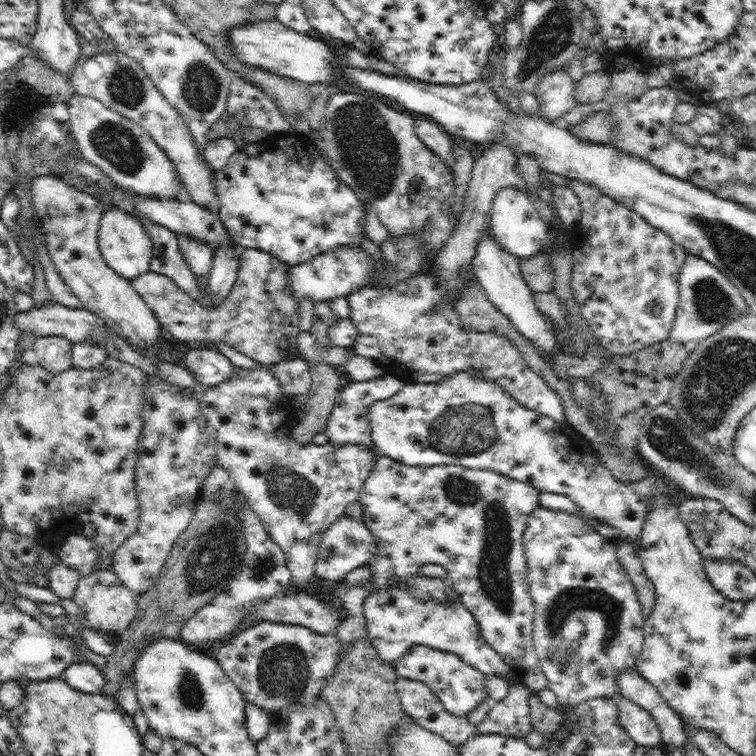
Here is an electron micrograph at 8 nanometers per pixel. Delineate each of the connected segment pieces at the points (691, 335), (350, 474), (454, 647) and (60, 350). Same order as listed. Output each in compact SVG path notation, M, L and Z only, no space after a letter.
M690 253L685 254L685 259L679 274L679 304L668 336L668 339L683 345L692 341L702 342L718 332L727 322L750 311L739 290L717 267Z
M262 364L258 368L234 366L234 374L228 380L222 380L220 384L205 390L198 398L208 429L216 431L217 466L229 471L229 485L239 493L252 512L258 515L270 539L286 555L286 565L290 569L290 588L306 591L317 582L315 562L322 532L326 532L344 515L344 510L350 503L359 500L366 480L382 454L374 446L364 447L352 443L310 443L300 446L291 437L300 413L293 407L290 395L286 395L280 388L279 380L269 365Z
M399 586L382 587L372 592L363 603L367 637L376 647L378 657L393 664L414 645L429 646L457 654L482 674L507 678L511 668L486 642L478 622L468 608L455 600L452 603L418 601Z
M57 336L36 337L32 346L37 362L44 369L60 374L62 371L72 368L73 345L68 339Z

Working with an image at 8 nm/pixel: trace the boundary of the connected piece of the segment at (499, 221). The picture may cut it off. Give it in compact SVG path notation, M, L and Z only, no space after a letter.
M504 186L498 190L492 203L490 229L496 242L518 259L528 258L540 252L550 253L554 246L530 195L515 186Z

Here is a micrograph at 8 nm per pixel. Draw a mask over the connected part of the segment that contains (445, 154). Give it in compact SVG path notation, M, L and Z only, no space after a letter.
M414 120L413 123L415 133L422 139L422 142L432 151L444 159L444 163L448 168L454 164L455 158L453 155L453 141L450 140L450 135L435 121Z

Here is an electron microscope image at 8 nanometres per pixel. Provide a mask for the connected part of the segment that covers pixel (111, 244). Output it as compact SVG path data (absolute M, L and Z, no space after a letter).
M116 206L104 212L99 224L98 244L103 260L120 276L132 281L150 271L152 239L138 217Z

